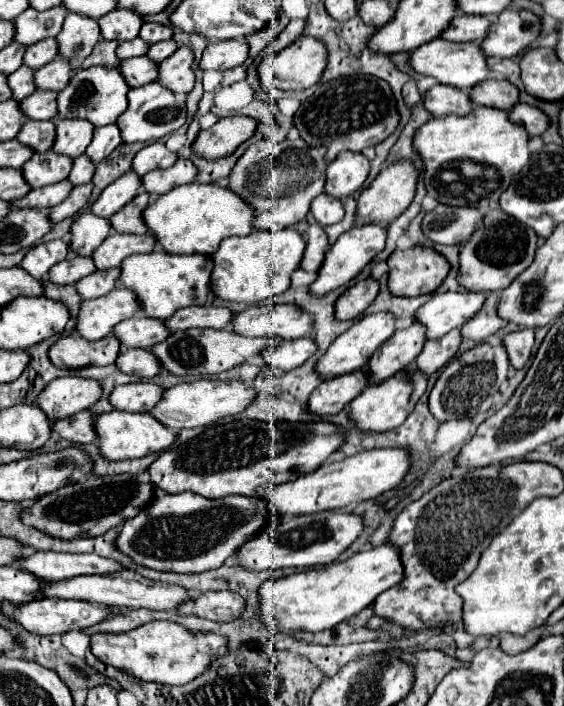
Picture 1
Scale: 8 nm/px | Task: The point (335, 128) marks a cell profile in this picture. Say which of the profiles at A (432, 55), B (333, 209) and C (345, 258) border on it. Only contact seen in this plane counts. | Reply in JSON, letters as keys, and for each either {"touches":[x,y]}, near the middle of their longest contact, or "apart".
{"A":"apart","B":"apart","C":"apart"}

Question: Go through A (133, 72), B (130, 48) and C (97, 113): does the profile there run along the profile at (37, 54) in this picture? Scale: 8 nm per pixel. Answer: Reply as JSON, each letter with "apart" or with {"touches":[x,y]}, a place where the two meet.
{"A":"apart","B":"apart","C":"apart"}

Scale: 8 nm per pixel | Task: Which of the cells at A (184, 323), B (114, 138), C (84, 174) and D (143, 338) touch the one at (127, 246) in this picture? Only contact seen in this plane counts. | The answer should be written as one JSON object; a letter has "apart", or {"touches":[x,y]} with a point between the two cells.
{"A":"apart","B":"apart","C":"apart","D":"apart"}

